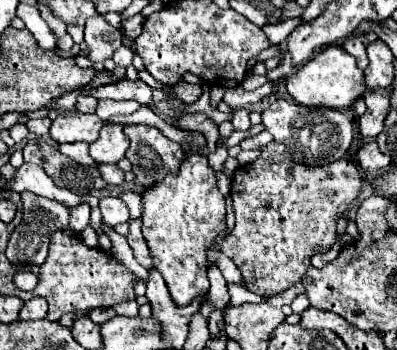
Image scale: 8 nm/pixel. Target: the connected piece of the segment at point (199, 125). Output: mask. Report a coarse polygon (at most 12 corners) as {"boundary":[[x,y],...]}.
{"boundary":[[204,114],[178,116],[176,126],[198,130],[214,152],[218,130]]}

